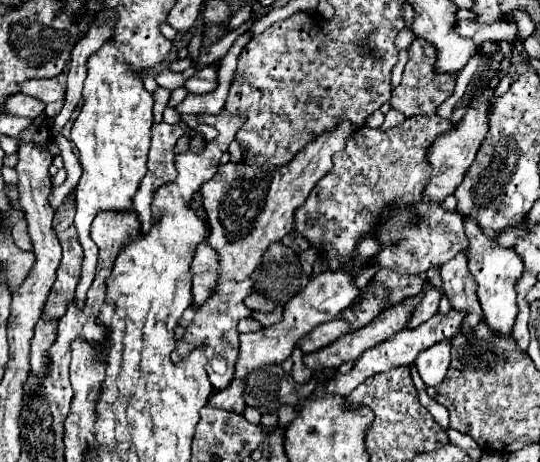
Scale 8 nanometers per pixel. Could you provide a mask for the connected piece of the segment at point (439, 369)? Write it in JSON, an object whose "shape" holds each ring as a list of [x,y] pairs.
{"shape":[[[437,343],[429,349],[425,349],[423,353],[419,353],[419,357],[415,359],[415,367],[419,377],[423,379],[423,383],[427,387],[437,387],[443,381],[443,375],[447,373],[449,361],[451,361],[451,343]]]}

